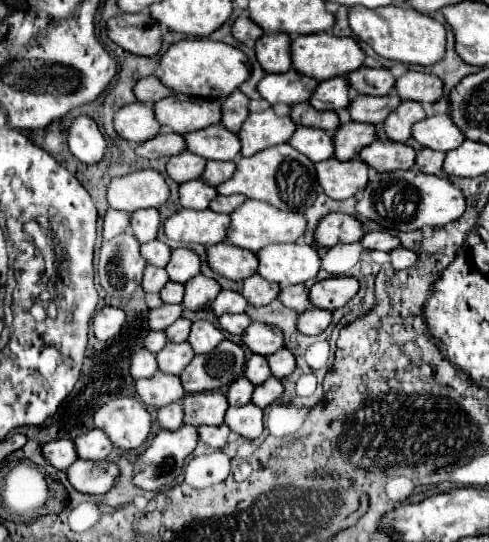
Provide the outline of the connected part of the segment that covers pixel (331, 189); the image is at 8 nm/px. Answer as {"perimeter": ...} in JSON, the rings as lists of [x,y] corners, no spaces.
{"perimeter":[[[358,156],[346,162],[330,158],[320,164],[314,164],[314,168],[318,184],[334,200],[352,198],[368,182],[368,166],[364,166],[364,162]]]}

